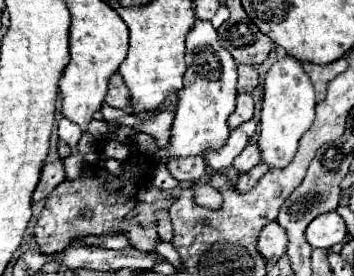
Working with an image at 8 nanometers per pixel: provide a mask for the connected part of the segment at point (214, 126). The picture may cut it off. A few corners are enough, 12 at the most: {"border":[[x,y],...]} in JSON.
{"border":[[209,21],[185,43],[187,71],[155,163],[217,151],[229,137],[237,65]]}

